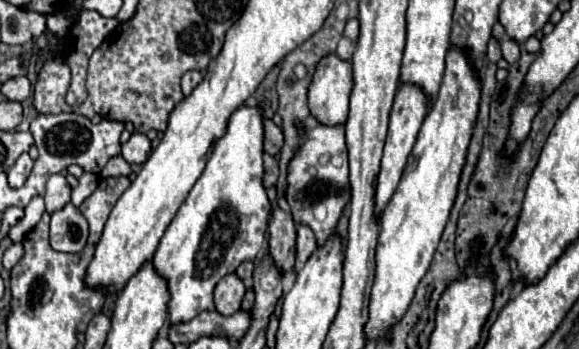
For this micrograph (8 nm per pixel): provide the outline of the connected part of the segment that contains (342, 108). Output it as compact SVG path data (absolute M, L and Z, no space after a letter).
M326 54L320 58L308 86L310 114L328 126L344 124L348 120L348 100L352 86L350 60L342 60L336 54Z

